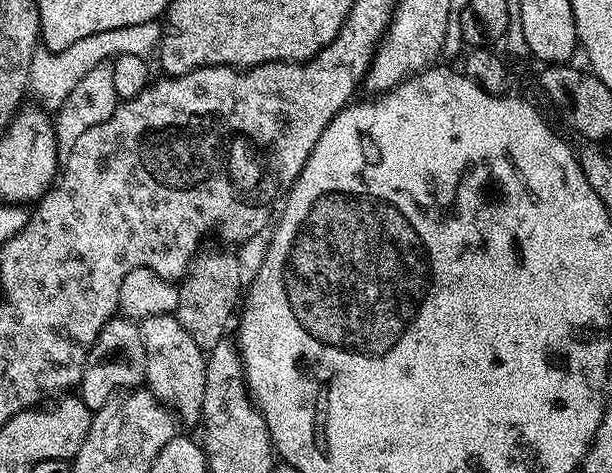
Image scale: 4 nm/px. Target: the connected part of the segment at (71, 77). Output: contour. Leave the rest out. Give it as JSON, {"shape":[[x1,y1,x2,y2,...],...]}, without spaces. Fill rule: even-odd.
{"shape":[[160,23,136,24,126,28,115,30,103,30,91,34,87,38,79,38,79,42,71,42,67,50,62,52,51,52,48,48,41,46,33,54,33,61,29,67,29,83,33,91,41,99,40,107,45,110,58,110,63,106,67,94,75,90,79,78,87,74,96,64,112,61,123,54,135,54,136,56,152,57,158,51,163,31]]}

